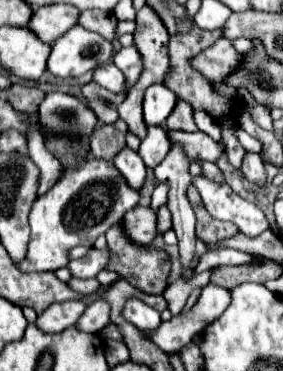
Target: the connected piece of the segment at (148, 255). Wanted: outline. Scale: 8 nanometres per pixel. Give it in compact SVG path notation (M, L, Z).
M120 224L112 226L106 232L108 238L108 248L110 248L110 262L108 262L108 270L114 270L118 274L122 274L132 286L140 288L146 294L162 294L168 286L168 274L170 274L170 256L162 250L162 248L154 248L154 246L132 246L132 242L128 242L128 238L124 238L124 230L120 230Z

